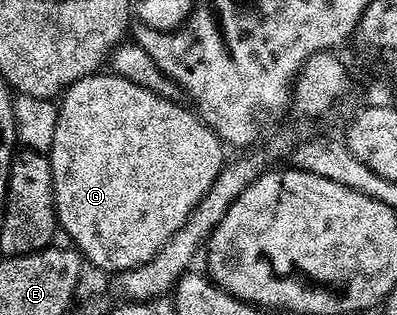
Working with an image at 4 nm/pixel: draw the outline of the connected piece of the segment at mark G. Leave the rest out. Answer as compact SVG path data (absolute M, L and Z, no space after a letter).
M111 71L94 72L88 77L78 79L63 90L56 111L52 148L46 154L46 164L50 170L50 205L51 208L56 208L56 217L60 220L65 235L73 241L69 242L75 246L81 258L91 268L103 271L111 271L110 269L123 271L150 260L170 236L184 227L183 223L188 217L188 212L192 213L197 208L201 198L211 188L220 170L224 168L226 164L224 152L226 152L226 149L220 138L200 120L191 108L188 108L189 110L183 109L182 106L175 105L176 103L175 100L160 97L146 87L138 87L138 83L130 83L130 79L119 77L117 73Z

